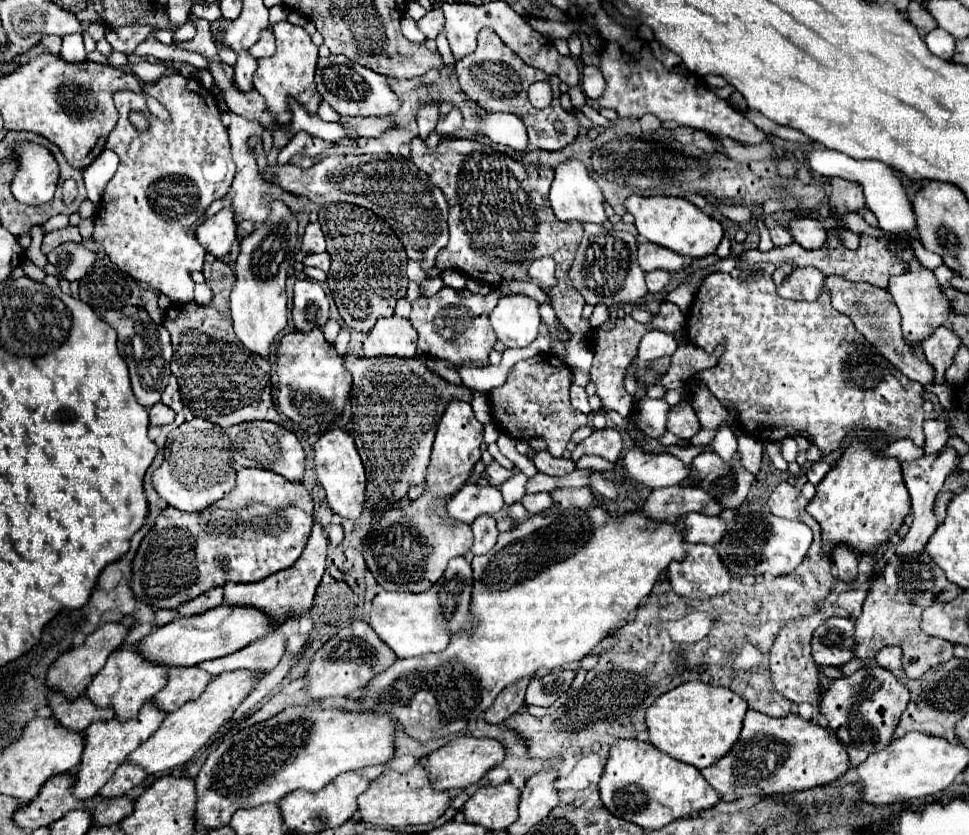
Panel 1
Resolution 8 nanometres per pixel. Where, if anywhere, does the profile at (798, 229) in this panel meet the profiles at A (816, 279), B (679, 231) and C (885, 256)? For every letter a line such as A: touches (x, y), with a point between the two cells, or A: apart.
A: apart
B: apart
C: touches (812, 249)

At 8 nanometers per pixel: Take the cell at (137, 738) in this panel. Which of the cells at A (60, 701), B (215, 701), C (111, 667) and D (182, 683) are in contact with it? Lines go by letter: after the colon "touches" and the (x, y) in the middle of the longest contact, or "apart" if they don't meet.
A: touches (98, 720)
B: touches (148, 737)
C: touches (135, 714)
D: touches (159, 706)

